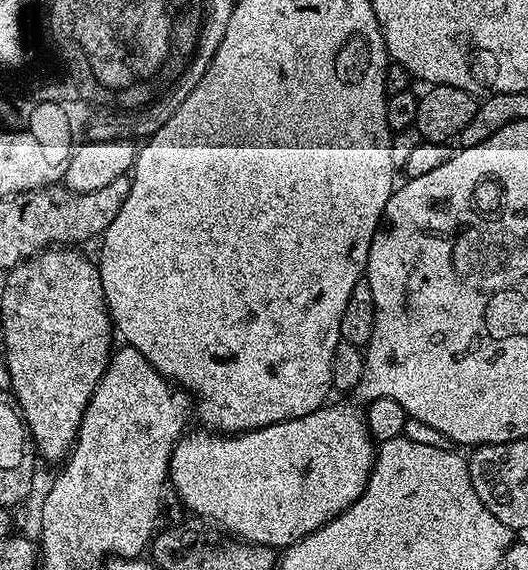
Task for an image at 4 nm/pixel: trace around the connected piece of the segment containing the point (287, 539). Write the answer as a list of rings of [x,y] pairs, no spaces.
[[[336,403],[319,407],[314,413],[306,413],[297,419],[282,421],[274,425],[266,425],[257,431],[245,431],[238,435],[225,437],[223,434],[207,429],[200,431],[189,430],[187,434],[176,443],[172,451],[172,459],[168,463],[168,478],[170,487],[176,490],[176,495],[196,515],[217,523],[224,531],[229,531],[232,537],[245,543],[261,543],[264,547],[273,549],[287,549],[293,543],[297,543],[302,536],[308,535],[311,531],[317,531],[322,525],[326,525],[334,517],[338,517],[366,489],[366,481],[372,472],[372,461],[374,458],[374,440],[368,431],[368,421],[363,410],[351,407],[348,403]]]

